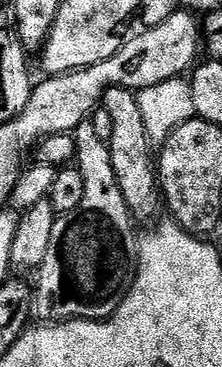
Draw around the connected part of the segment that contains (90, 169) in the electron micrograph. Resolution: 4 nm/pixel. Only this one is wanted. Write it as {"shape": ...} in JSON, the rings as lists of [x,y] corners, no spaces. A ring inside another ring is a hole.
{"shape":[[[91,123],[79,125],[74,130],[76,138],[76,156],[74,158],[75,168],[80,170],[82,175],[82,183],[86,186],[86,192],[82,194],[82,203],[78,203],[78,207],[73,213],[66,213],[57,216],[54,223],[54,231],[50,231],[50,247],[46,247],[46,259],[40,264],[38,270],[38,278],[40,282],[35,282],[34,296],[32,298],[32,317],[40,323],[59,323],[61,321],[102,321],[118,311],[118,307],[126,299],[126,295],[132,290],[132,284],[136,278],[136,266],[138,264],[138,233],[135,233],[134,222],[131,213],[126,207],[126,199],[122,199],[122,191],[118,187],[118,179],[114,179],[114,163],[110,163],[110,151],[107,144],[102,139],[98,139],[98,131],[94,131]]]}

